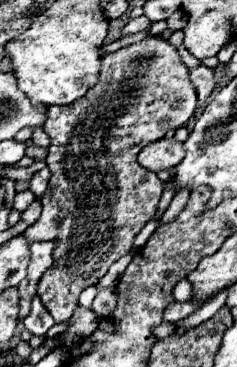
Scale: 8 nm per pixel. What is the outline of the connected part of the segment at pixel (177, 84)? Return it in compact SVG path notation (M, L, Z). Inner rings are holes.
M148 36L138 44L106 54L102 60L100 80L86 92L86 96L66 106L48 108L44 132L52 140L46 158L52 178L46 194L42 196L42 216L32 228L28 228L28 232L24 232L24 236L28 242L58 242L54 266L44 272L38 284L38 296L58 324L70 320L80 292L92 284L98 284L108 268L132 250L136 232L140 232L140 228L144 228L144 224L156 212L164 184L154 172L136 162L138 152L150 142L164 138L168 130L184 126L192 118L194 110L196 90L188 78L188 68L184 66L178 50L168 40L158 36Z

